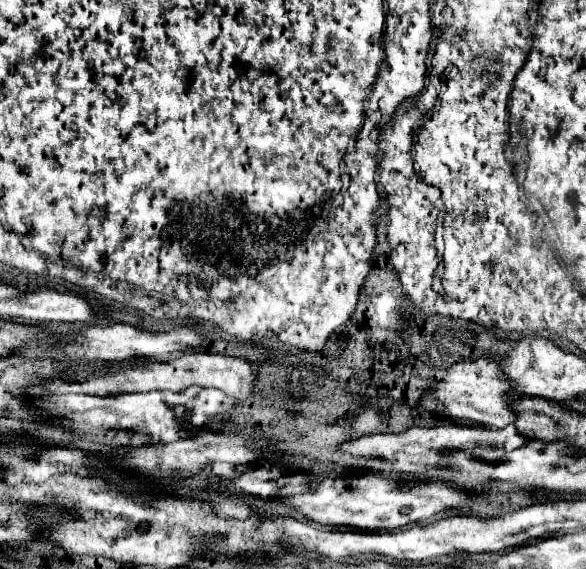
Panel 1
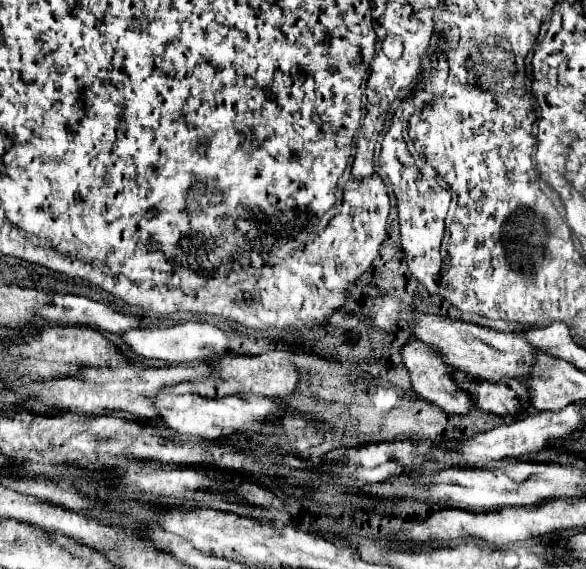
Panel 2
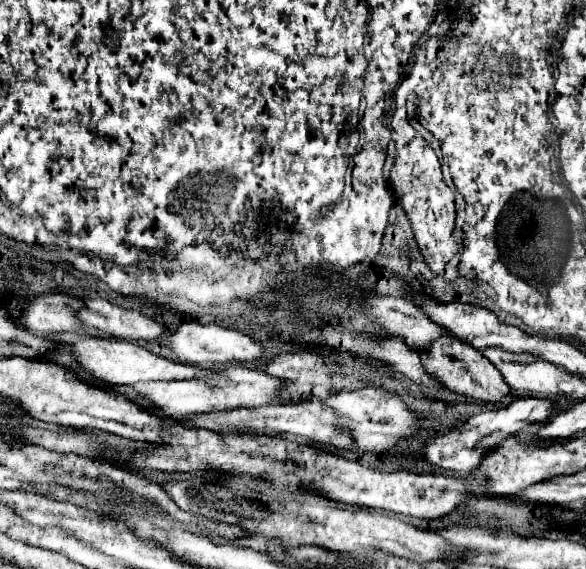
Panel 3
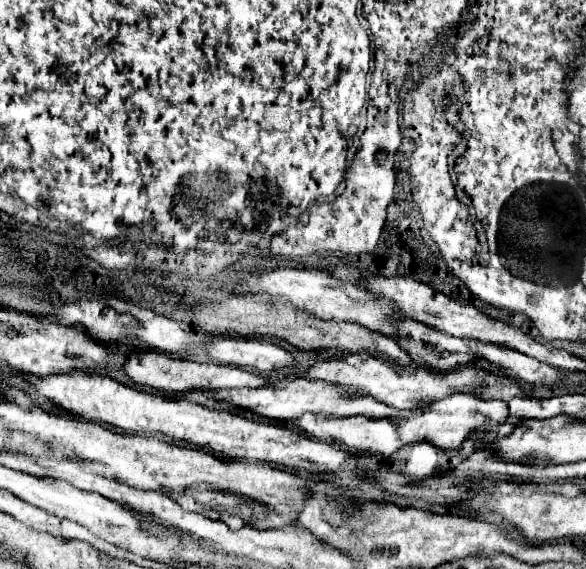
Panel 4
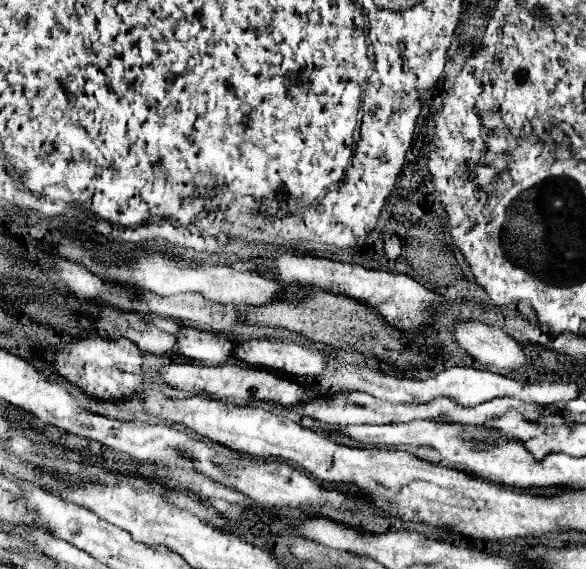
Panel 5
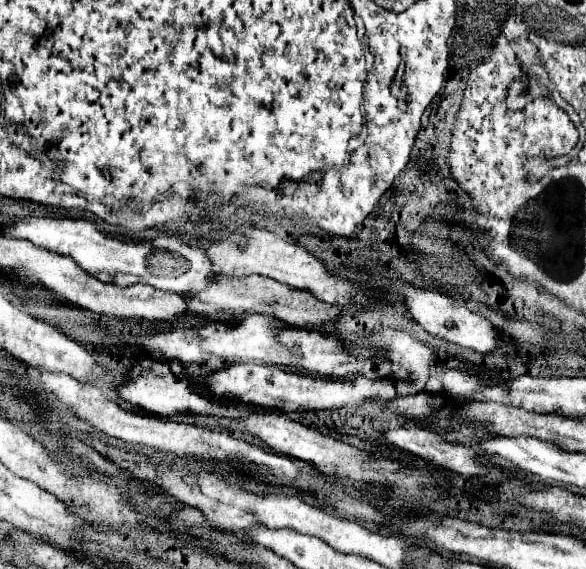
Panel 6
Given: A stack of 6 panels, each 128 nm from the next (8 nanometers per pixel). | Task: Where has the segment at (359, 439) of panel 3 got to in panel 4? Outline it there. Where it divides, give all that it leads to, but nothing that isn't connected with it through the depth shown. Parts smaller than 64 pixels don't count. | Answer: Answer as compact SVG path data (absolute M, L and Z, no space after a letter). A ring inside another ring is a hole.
M452 394L442 400L432 402L418 402L418 414L412 416L388 416L386 420L392 420L400 432L400 438L404 444L422 442L428 440L434 446L458 450L462 440L474 430L474 428L486 428L486 426L498 426L508 418L508 406L502 400L480 400L470 394Z

